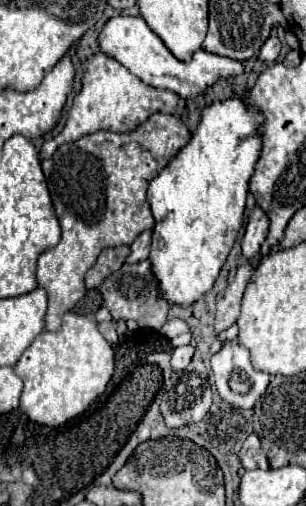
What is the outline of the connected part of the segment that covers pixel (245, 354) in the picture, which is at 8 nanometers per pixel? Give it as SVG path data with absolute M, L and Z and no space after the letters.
M237 341L225 343L223 349L211 357L211 369L215 375L215 385L217 385L219 397L239 409L251 409L269 385L269 375L253 369L249 351L245 347L241 347Z

